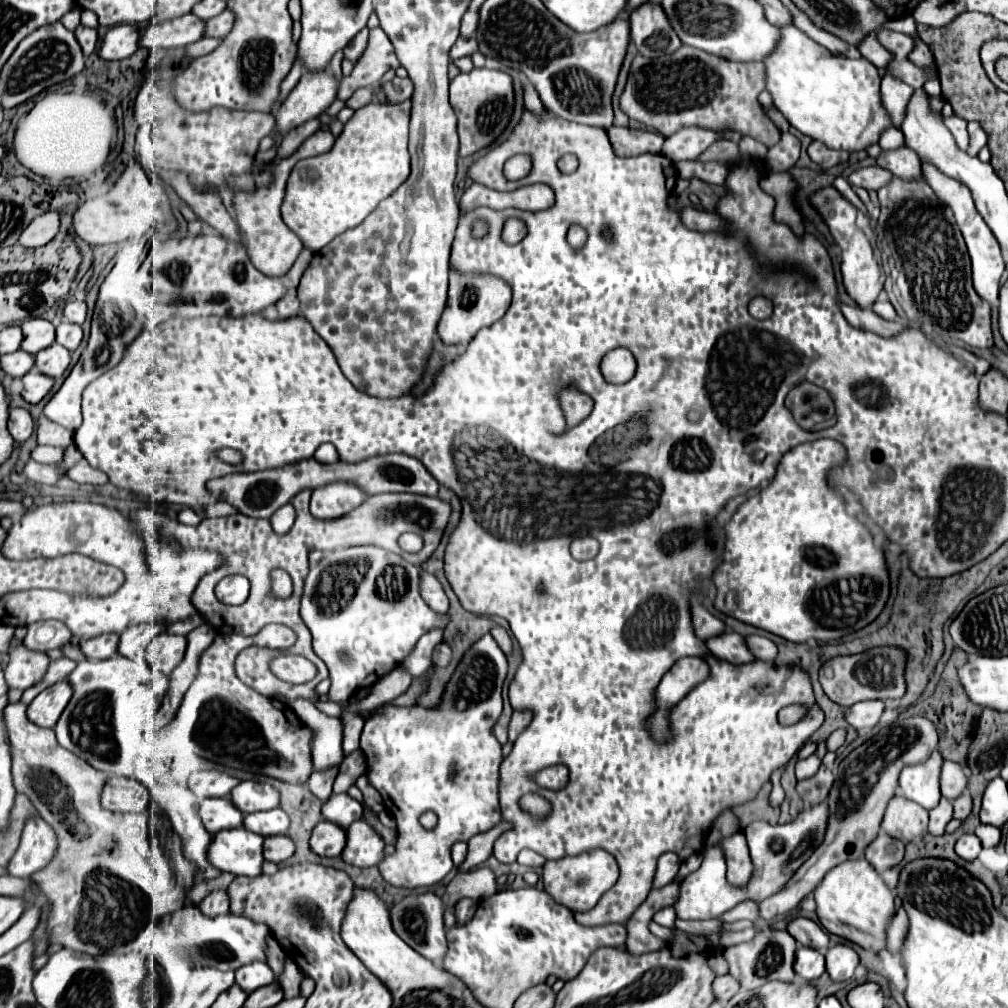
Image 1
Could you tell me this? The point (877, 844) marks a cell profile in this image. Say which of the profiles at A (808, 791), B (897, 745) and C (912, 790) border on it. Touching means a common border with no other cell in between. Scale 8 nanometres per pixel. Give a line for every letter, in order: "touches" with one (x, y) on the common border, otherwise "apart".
A: apart
B: touches (868, 843)
C: apart

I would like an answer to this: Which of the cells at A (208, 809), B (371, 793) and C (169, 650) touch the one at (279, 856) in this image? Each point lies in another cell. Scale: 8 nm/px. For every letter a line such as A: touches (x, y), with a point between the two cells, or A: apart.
A: apart
B: apart
C: apart

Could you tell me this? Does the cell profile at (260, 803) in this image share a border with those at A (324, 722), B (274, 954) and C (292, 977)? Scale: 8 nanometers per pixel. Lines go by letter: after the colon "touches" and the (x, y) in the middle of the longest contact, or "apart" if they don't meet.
A: apart
B: apart
C: apart

